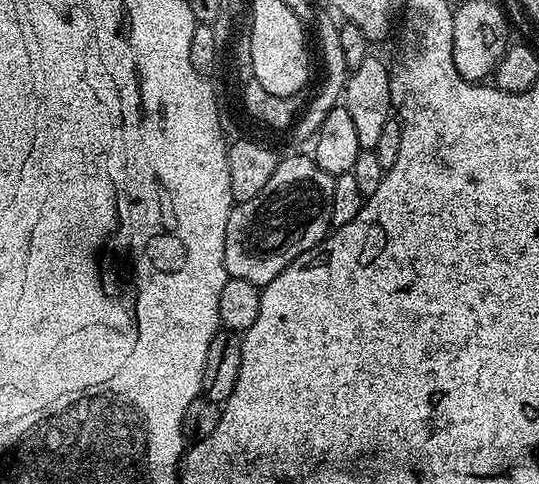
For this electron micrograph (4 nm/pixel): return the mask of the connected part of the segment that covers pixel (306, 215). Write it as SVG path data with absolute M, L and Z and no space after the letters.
M290 154L289 161L276 171L271 184L264 189L261 196L254 196L246 202L236 204L226 222L226 254L224 265L233 280L245 280L257 286L269 284L294 258L310 250L315 244L324 241L332 228L330 202L334 202L334 182L336 177L330 175L322 166L318 166L311 155Z

